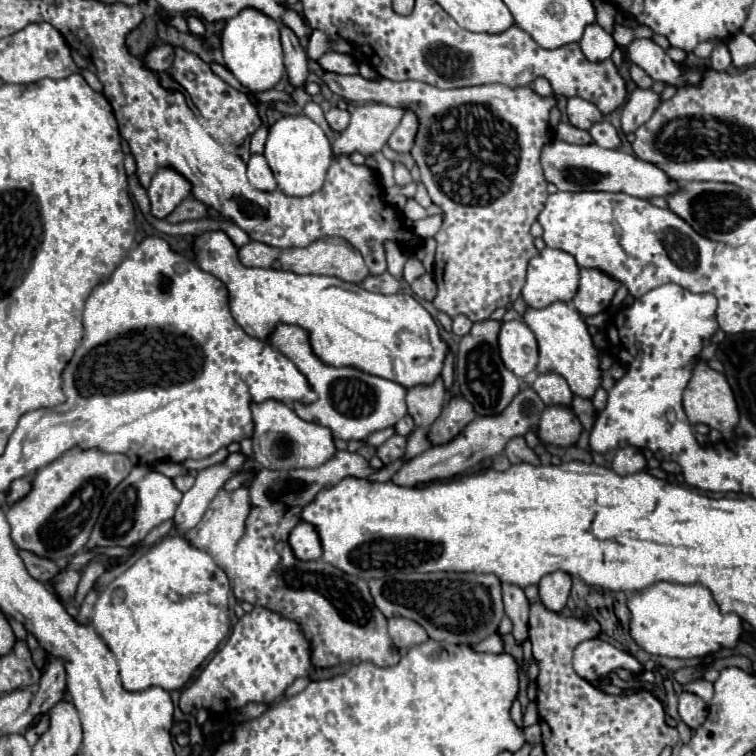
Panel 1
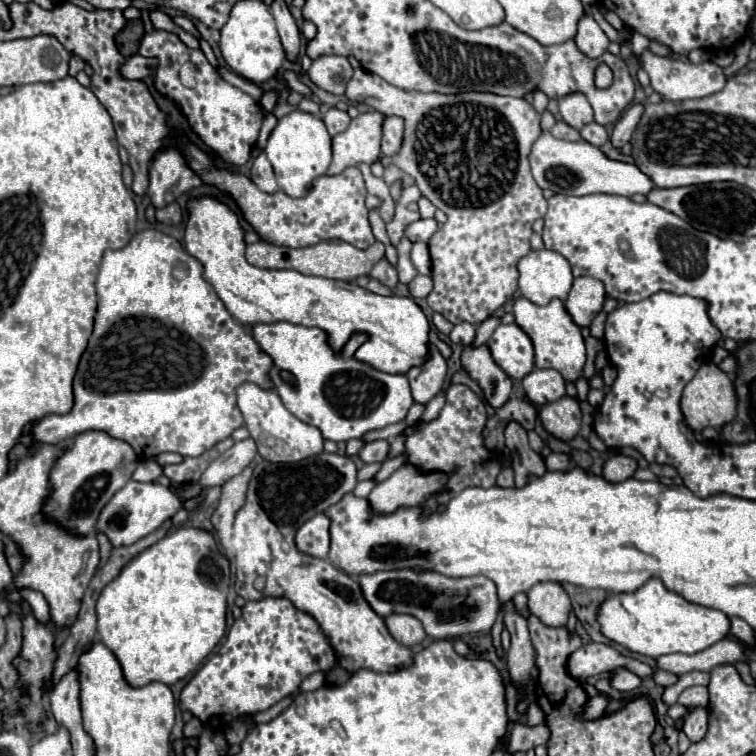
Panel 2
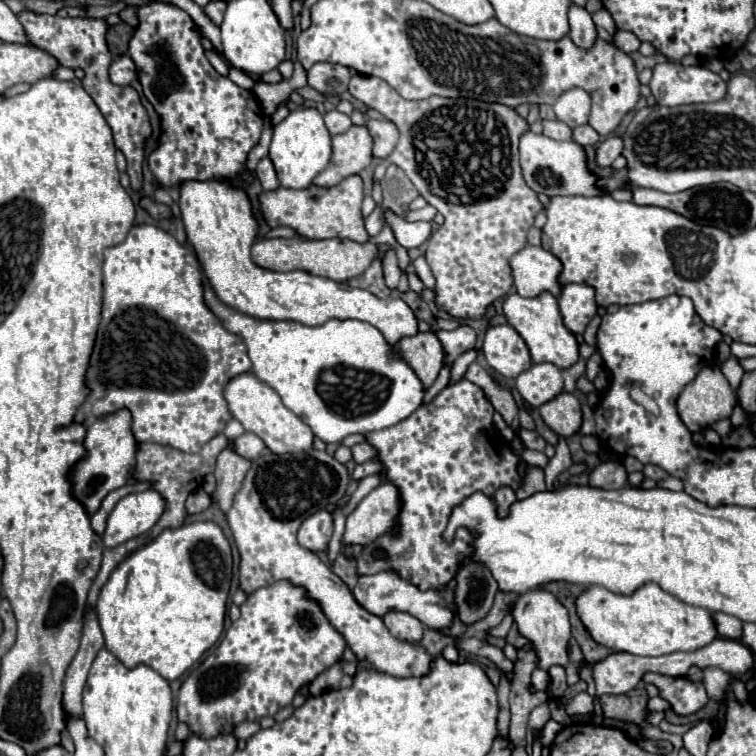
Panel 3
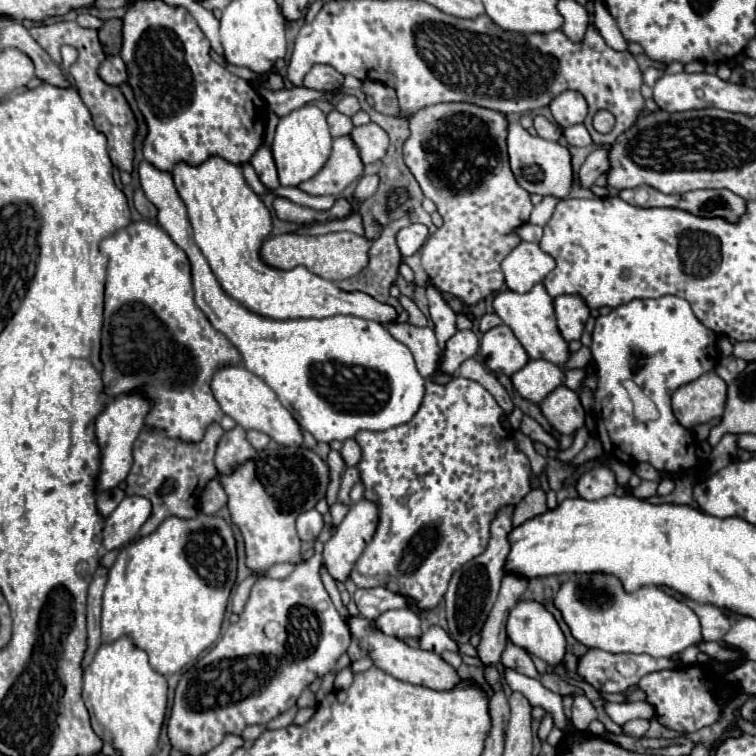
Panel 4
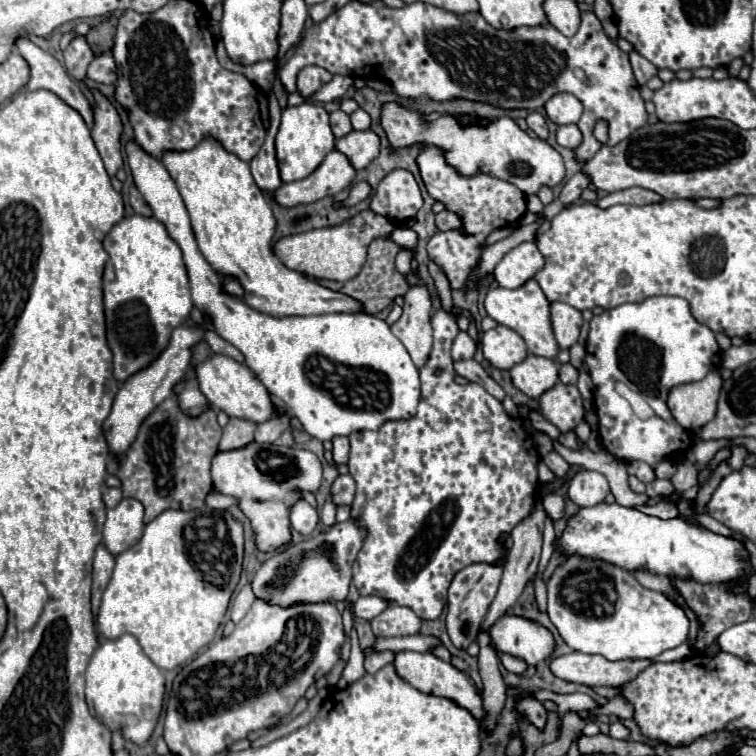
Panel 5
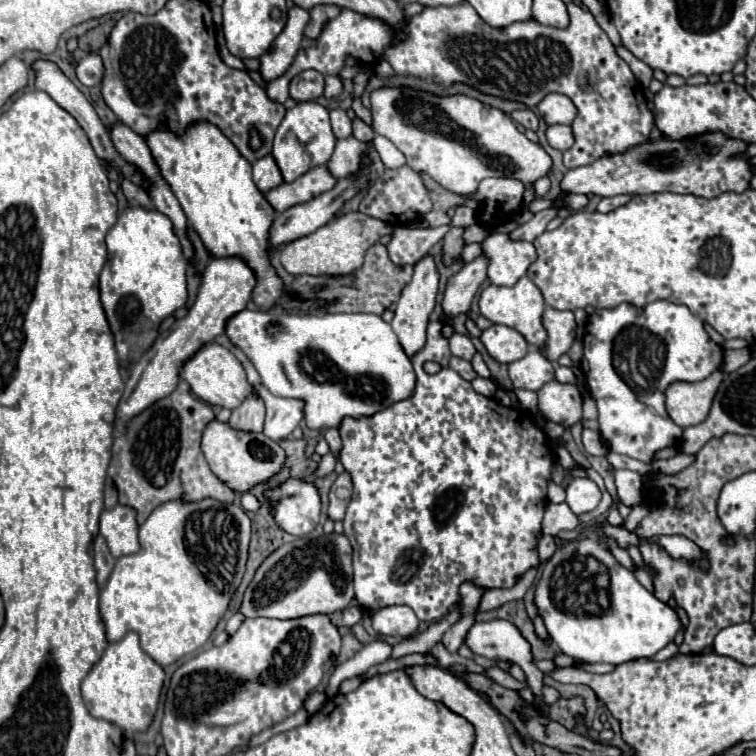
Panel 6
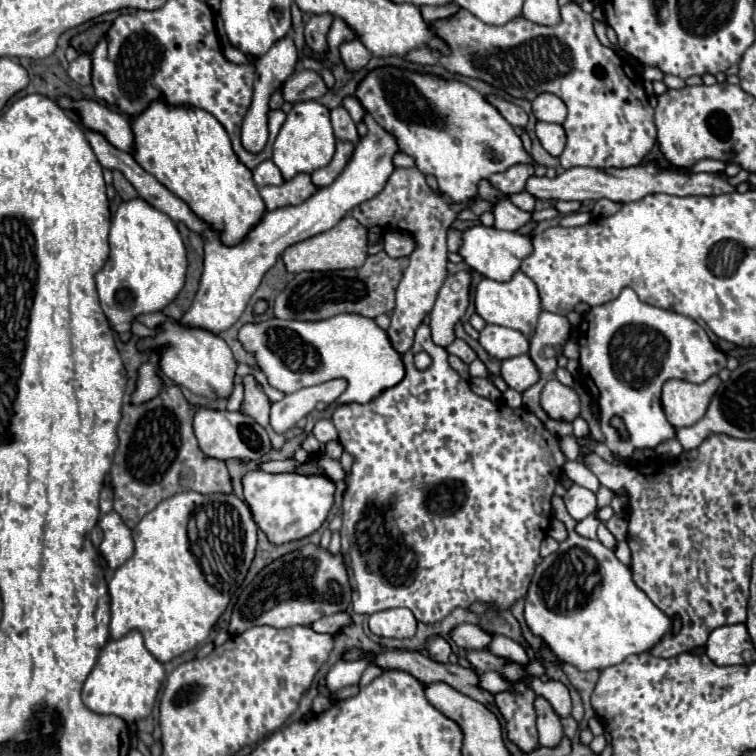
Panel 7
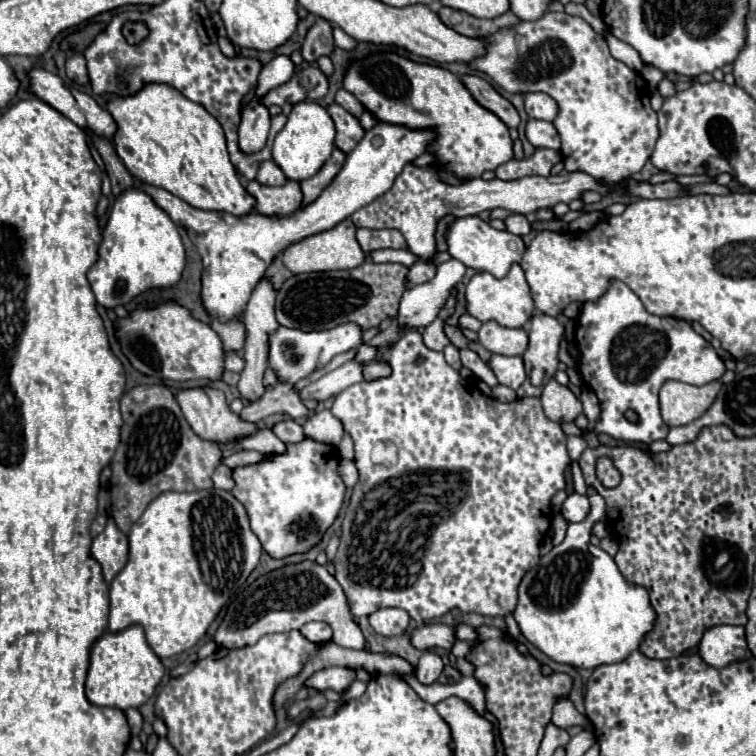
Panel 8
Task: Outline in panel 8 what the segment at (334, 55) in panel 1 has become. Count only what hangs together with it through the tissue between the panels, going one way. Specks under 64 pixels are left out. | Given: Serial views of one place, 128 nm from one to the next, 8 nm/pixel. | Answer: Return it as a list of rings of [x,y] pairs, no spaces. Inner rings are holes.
[[[308,66],[304,70],[298,70],[286,84],[268,92],[268,96],[264,96],[264,104],[284,106],[286,102],[298,104],[302,100],[320,100],[326,96],[326,92],[328,92],[326,76],[316,66]]]

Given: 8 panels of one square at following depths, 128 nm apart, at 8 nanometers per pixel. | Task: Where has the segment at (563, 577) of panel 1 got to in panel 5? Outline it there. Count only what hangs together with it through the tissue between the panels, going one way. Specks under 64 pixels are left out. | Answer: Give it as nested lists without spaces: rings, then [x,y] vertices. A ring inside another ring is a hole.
[[[510,614],[492,626],[492,644],[496,644],[498,652],[518,656],[530,666],[550,658],[554,652],[554,636],[546,626]]]

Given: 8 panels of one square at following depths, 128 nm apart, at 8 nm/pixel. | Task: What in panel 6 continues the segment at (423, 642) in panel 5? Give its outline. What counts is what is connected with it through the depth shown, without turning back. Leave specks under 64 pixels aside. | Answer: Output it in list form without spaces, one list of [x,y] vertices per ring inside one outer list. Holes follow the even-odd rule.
[[[374,640],[374,642],[366,644],[354,658],[350,658],[350,660],[342,662],[340,666],[336,666],[336,670],[330,676],[326,694],[328,696],[334,696],[338,692],[338,684],[342,680],[352,678],[352,676],[358,676],[358,674],[362,676],[370,666],[388,660],[390,658],[390,652],[392,652],[392,646],[388,642],[384,642],[384,640]]]

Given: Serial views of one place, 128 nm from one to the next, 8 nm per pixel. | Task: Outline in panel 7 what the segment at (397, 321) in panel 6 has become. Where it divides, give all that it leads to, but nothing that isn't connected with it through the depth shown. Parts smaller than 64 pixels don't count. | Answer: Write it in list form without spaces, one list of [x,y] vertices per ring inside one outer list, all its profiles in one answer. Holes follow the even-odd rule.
[[[396,168],[384,190],[374,198],[358,204],[352,210],[352,216],[364,226],[380,226],[410,232],[418,244],[414,254],[410,256],[410,266],[406,268],[398,290],[396,290],[396,306],[392,310],[392,324],[388,328],[388,336],[392,346],[404,354],[412,348],[414,332],[422,324],[424,316],[432,310],[434,300],[438,296],[440,286],[444,284],[448,272],[448,250],[446,250],[446,230],[456,220],[456,214],[464,210],[466,204],[454,204],[448,196],[436,196],[426,184],[424,174],[418,168]]]

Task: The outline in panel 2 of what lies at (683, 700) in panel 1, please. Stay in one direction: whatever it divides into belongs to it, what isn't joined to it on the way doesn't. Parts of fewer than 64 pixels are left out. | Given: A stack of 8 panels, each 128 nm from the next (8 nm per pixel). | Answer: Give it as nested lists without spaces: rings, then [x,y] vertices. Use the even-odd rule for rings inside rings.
[[[674,704],[674,706],[670,706],[668,712],[674,720],[678,720],[678,718],[684,720],[682,730],[686,732],[690,742],[696,742],[696,740],[704,738],[704,732],[708,730],[708,710],[706,708],[702,708],[702,706],[686,708],[682,704]]]

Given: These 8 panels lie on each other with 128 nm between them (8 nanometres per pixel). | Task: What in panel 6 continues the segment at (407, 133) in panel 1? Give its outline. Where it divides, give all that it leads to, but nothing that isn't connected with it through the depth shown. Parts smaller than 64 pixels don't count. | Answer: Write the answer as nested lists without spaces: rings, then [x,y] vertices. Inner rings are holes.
[[[354,136],[338,140],[334,154],[328,162],[328,170],[336,178],[352,176],[360,168],[360,162],[362,162],[362,156],[364,156],[366,150],[368,150],[368,144],[356,140]]]

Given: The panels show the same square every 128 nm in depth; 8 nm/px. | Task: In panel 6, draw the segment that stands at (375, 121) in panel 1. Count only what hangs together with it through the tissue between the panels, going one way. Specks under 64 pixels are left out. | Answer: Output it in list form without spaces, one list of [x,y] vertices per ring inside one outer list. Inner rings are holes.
[[[316,166],[308,170],[304,176],[296,178],[294,182],[284,182],[280,188],[274,188],[266,194],[266,200],[272,204],[276,212],[284,212],[296,204],[304,204],[322,192],[332,190],[336,178],[330,174],[326,166]]]

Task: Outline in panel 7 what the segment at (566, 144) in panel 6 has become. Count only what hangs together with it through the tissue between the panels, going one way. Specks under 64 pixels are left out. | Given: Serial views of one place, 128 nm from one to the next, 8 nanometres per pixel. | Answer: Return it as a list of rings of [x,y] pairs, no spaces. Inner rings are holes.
[[[538,122],[536,124],[536,136],[540,138],[542,146],[552,154],[560,156],[564,146],[566,146],[566,132],[560,124],[548,124],[548,122]]]

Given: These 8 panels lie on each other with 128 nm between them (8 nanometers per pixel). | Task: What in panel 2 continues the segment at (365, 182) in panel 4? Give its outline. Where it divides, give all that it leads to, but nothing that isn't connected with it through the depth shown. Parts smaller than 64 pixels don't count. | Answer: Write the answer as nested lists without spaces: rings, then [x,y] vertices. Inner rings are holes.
[[[356,70],[346,84],[344,94],[352,104],[364,104],[386,116],[400,116],[406,120],[400,152],[392,158],[382,158],[380,162],[384,166],[396,164],[410,174],[420,192],[448,216],[448,222],[444,222],[428,242],[434,278],[434,290],[426,298],[428,306],[452,324],[484,322],[494,310],[514,298],[514,292],[518,290],[516,264],[530,252],[532,224],[544,216],[548,206],[528,164],[530,148],[542,134],[540,114],[524,98],[498,96],[492,92],[440,94],[402,90],[368,70]]]

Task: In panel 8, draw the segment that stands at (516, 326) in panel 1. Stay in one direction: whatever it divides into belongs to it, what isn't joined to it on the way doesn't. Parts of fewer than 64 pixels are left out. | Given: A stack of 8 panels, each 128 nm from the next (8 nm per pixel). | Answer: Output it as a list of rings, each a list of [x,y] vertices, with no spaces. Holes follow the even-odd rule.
[[[484,322],[478,336],[478,342],[492,354],[520,356],[528,348],[528,334],[522,328],[504,328],[496,322]]]

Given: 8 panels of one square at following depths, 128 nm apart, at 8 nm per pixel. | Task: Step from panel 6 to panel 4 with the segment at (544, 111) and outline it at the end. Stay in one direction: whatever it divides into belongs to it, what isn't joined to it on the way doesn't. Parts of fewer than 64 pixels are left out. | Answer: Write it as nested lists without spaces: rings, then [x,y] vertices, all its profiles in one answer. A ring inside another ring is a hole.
[[[566,90],[562,92],[560,96],[556,96],[550,104],[550,110],[552,110],[552,116],[554,120],[568,128],[572,124],[580,124],[586,114],[588,114],[588,104],[584,100],[584,96],[580,92],[574,92],[574,90]]]

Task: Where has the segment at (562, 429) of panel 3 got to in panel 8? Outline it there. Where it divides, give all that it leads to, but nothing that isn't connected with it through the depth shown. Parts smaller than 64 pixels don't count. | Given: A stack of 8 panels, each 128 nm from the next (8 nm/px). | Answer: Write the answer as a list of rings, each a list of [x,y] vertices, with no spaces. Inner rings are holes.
[[[554,378],[542,390],[544,414],[554,422],[574,422],[582,414],[582,402]]]

